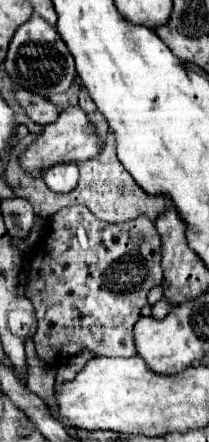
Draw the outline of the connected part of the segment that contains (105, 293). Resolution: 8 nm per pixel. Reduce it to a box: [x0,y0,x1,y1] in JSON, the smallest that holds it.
[25,205,163,365]

